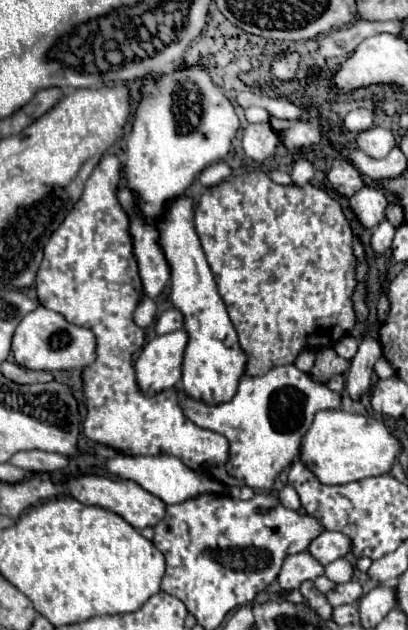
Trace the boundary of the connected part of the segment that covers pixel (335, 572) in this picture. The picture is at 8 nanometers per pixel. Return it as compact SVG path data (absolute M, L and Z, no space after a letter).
M336 559L336 561L332 561L324 567L324 575L328 579L332 579L334 583L346 583L346 581L352 579L354 569L346 559Z

